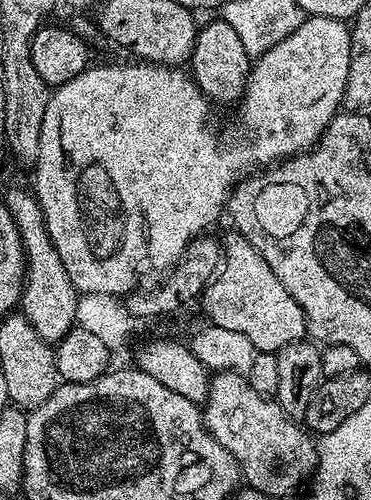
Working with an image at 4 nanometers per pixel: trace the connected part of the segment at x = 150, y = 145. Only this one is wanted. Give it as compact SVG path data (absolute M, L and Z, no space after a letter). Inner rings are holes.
M305 16L300 25L289 37L282 39L274 47L270 47L262 56L255 58L248 75L248 86L244 88L244 96L238 102L240 109L240 122L233 133L219 133L212 126L212 113L210 102L204 96L196 82L187 72L171 65L153 65L151 63L132 63L136 65L96 65L93 64L74 79L59 86L49 96L46 115L42 119L42 135L38 147L38 159L34 166L36 172L36 185L34 192L36 201L44 216L50 239L74 283L74 287L81 293L105 293L108 296L119 298L127 295L137 288L136 277L148 273L151 269L168 269L179 262L191 241L201 236L216 220L220 213L225 212L228 196L232 190L247 175L265 167L275 166L285 159L291 159L297 153L305 152L316 144L320 134L332 118L336 116L344 99L346 75L350 71L350 51L352 50L352 31L345 22L329 17Z

